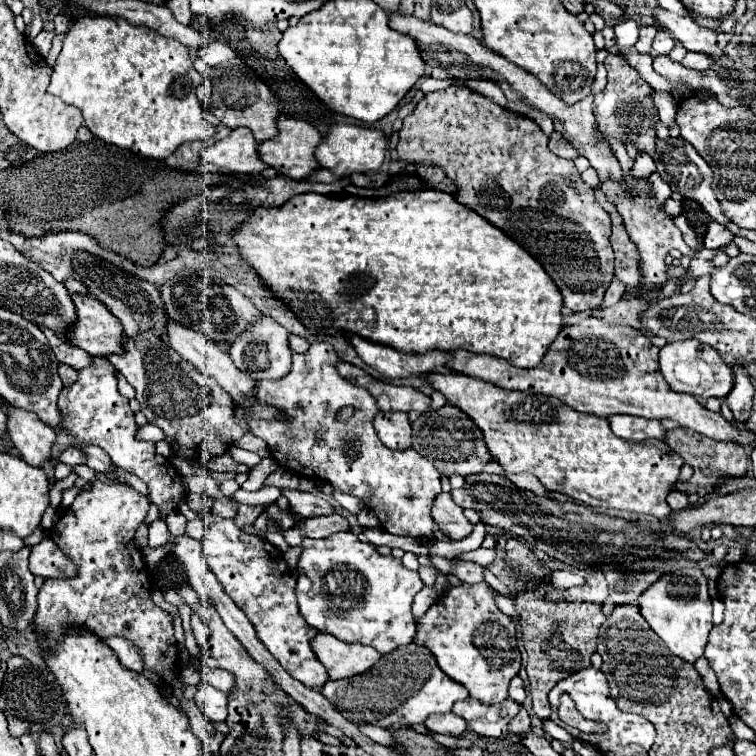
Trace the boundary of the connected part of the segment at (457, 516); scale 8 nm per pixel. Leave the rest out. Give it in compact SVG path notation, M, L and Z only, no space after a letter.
M438 494L438 498L434 498L432 516L440 532L452 540L460 540L472 532L472 524L464 516L464 510L452 500L450 494Z

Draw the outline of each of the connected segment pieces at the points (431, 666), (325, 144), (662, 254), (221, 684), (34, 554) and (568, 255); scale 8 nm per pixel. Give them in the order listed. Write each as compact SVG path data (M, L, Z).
M416 642L398 646L364 674L344 680L328 680L322 694L352 724L372 724L386 730L402 730L412 724L424 724L430 714L450 712L454 702L468 698L468 690L452 678L446 678L430 650Z
M334 124L316 150L316 158L322 164L322 168L332 170L338 178L350 176L354 172L378 170L384 162L384 156L386 156L386 134L382 130L358 124Z
M654 172L650 178L648 178L654 186L652 186L652 190L654 190L654 194L656 196L650 196L650 194L646 194L646 192L640 192L640 194L634 194L636 198L634 200L626 200L624 198L624 192L628 190L628 192L632 192L630 188L628 188L628 184L616 184L616 182L604 182L600 188L602 188L602 192L608 196L608 200L616 206L616 210L620 212L620 216L624 218L624 226L626 226L626 230L628 230L628 236L630 236L630 240L638 246L638 252L640 252L640 270L642 270L642 284L640 284L640 288L644 288L644 290L654 290L654 288L658 288L658 286L662 286L664 282L666 282L666 262L664 262L664 258L666 258L666 254L672 250L672 248L678 248L680 252L684 252L686 250L686 244L684 244L684 240L682 240L682 234L680 234L680 230L672 224L672 220L666 216L666 212L660 208L660 206L664 206L664 200L666 198L670 198L672 196L672 190L670 190L670 186L658 176L658 172Z
M210 670L204 674L204 680L210 682L214 688L222 690L222 692L230 692L234 686L234 674L226 672L226 670Z
M44 538L40 544L32 546L30 570L42 578L68 578L72 574L72 562L62 554L54 540Z
M450 86L446 90L426 94L404 118L396 154L400 160L414 166L430 164L442 168L446 178L456 184L454 198L460 204L492 222L542 264L546 274L556 282L564 298L564 306L580 312L602 304L604 292L614 278L610 216L596 202L594 188L580 180L580 172L574 162L550 152L548 136L534 120L514 114L470 88Z

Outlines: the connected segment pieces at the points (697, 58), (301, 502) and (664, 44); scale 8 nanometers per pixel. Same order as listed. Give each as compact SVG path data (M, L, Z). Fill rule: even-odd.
M688 52L682 60L682 66L694 68L694 70L706 70L706 68L714 66L714 58L706 56L706 54L698 54L698 52Z
M282 490L282 494L288 498L290 508L294 512L298 512L302 518L310 518L310 516L326 516L326 514L334 514L336 510L332 508L330 502L326 502L324 498L312 494L312 492L300 492L300 490Z
M660 30L658 36L654 38L654 44L652 44L654 52L670 52L670 50L674 50L674 46L676 46L676 42L666 30Z

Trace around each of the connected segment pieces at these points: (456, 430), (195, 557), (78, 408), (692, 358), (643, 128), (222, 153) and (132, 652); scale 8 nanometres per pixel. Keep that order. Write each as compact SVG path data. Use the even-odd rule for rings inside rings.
M450 404L442 406L440 410L428 410L416 422L412 422L412 448L426 460L430 460L444 476L482 474L494 460L492 454L486 450L482 430L478 430L476 422Z
M182 536L176 540L172 552L184 564L188 578L190 578L190 584L196 588L200 598L202 598L202 594L210 594L212 598L216 598L222 592L222 586L216 582L216 578L208 570L208 562L202 554L202 542L200 540Z
M98 356L98 358L94 358L92 366L78 370L78 380L72 386L62 390L62 394L58 398L58 408L62 412L62 426L66 428L66 432L56 430L58 438L52 448L54 458L58 458L58 454L62 450L66 450L68 446L74 444L74 436L76 436L76 442L100 446L112 458L112 464L136 474L140 480L144 480L148 484L150 502L154 502L160 508L162 520L166 520L168 514L178 510L178 498L162 500L162 492L186 492L182 478L174 470L174 466L170 464L168 458L156 454L154 442L140 442L134 438L134 430L138 428L138 424L134 422L134 412L128 406L128 398L124 398L118 392L114 368L110 366L110 362L106 358Z
M696 338L666 344L660 350L660 372L672 390L686 392L686 394L700 396L700 398L710 398L710 396L724 398L732 390L732 384L734 384L732 370L722 360L722 356L708 344L698 342Z
M610 54L604 60L604 66L608 70L608 84L600 94L594 96L594 116L600 132L622 144L630 142L636 146L638 152L646 152L652 156L656 150L656 124L660 122L652 98L652 86L642 80L636 68L632 68L620 54Z
M236 128L228 138L204 148L202 162L236 174L260 174L266 170L266 162L258 156L258 142L246 128Z
M108 638L106 644L116 652L120 664L132 672L142 672L144 670L144 664L142 664L142 658L138 654L138 650L134 648L134 644L130 644L128 640L122 640L122 638Z

